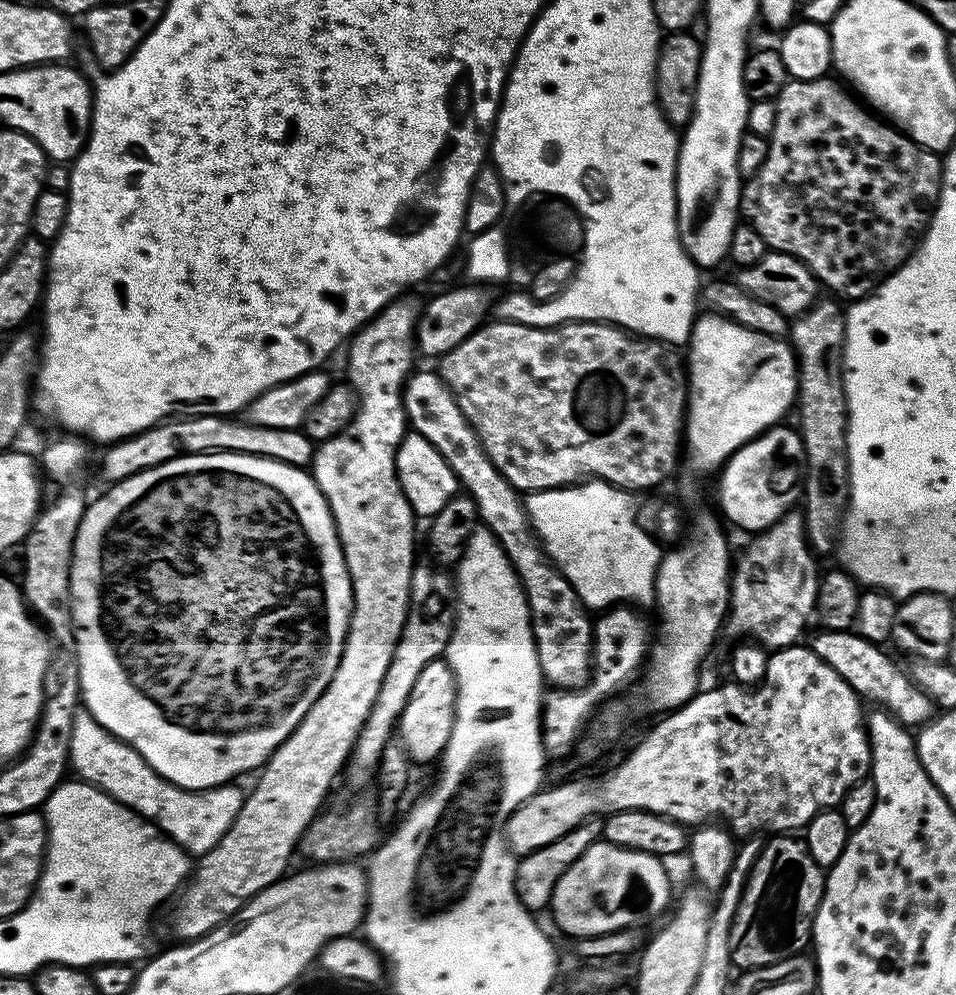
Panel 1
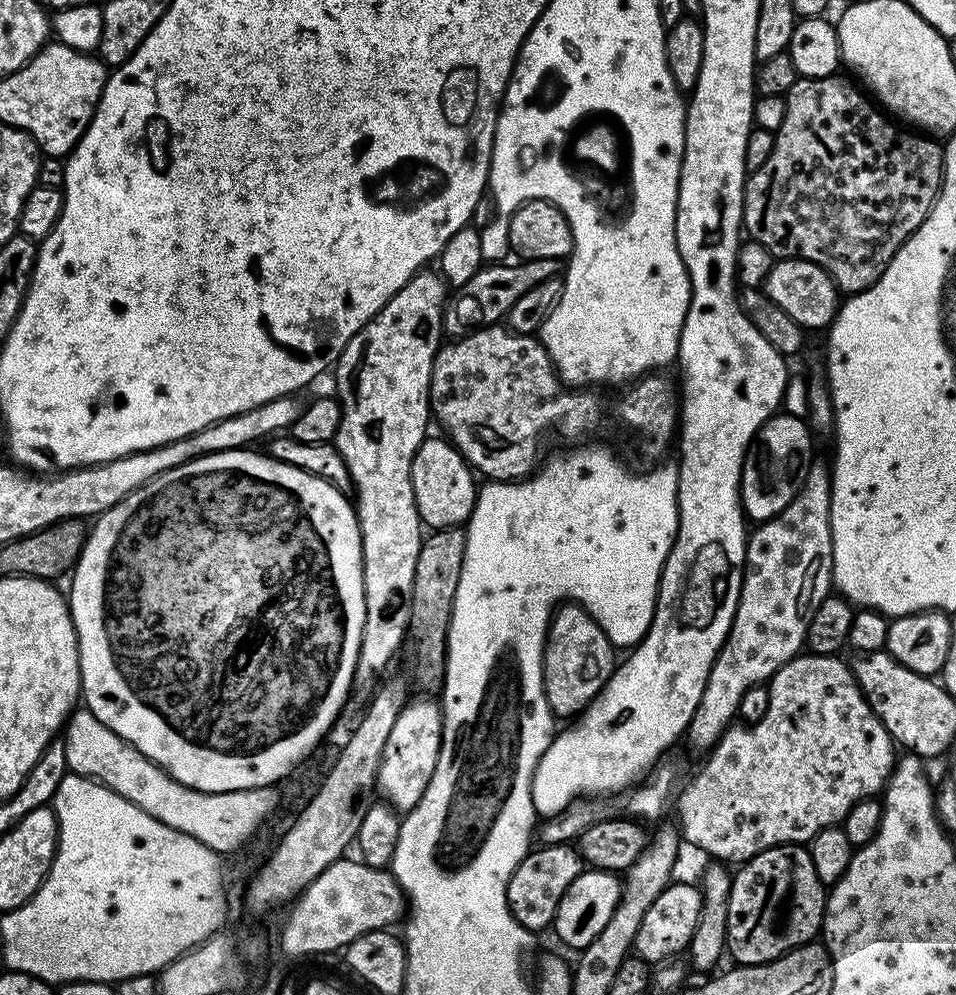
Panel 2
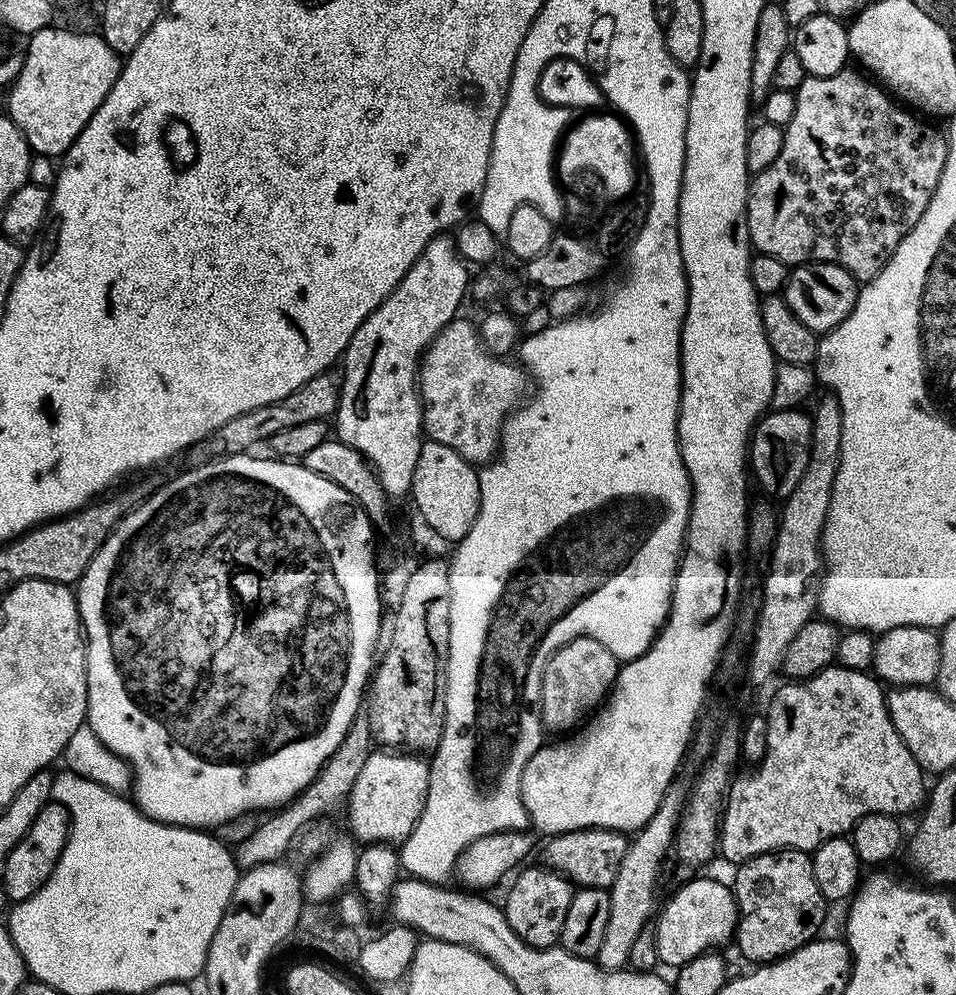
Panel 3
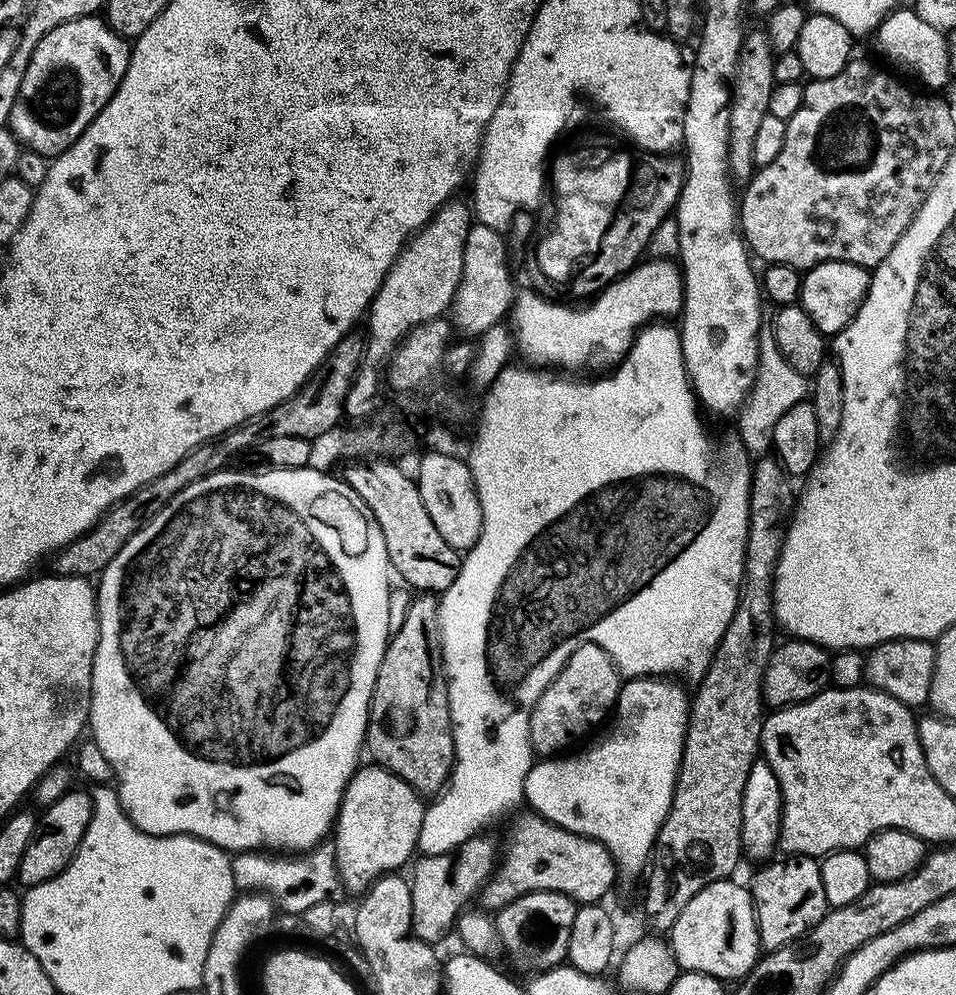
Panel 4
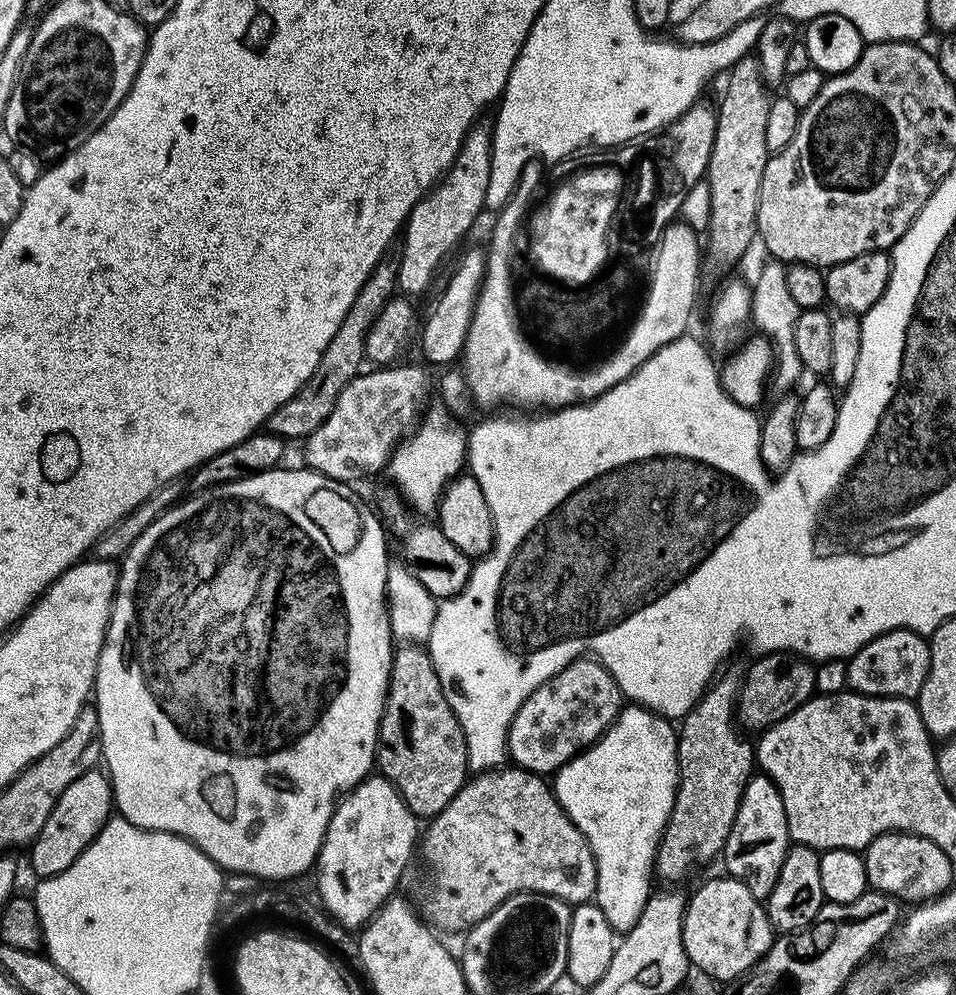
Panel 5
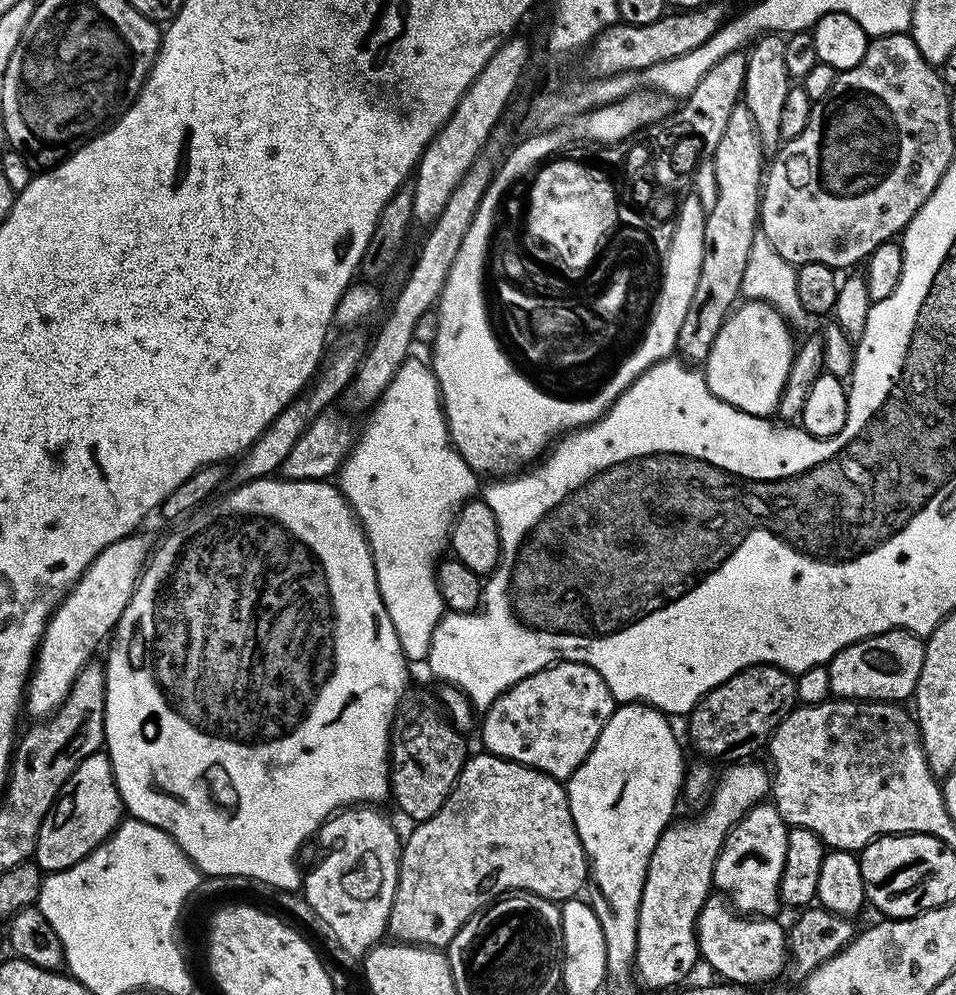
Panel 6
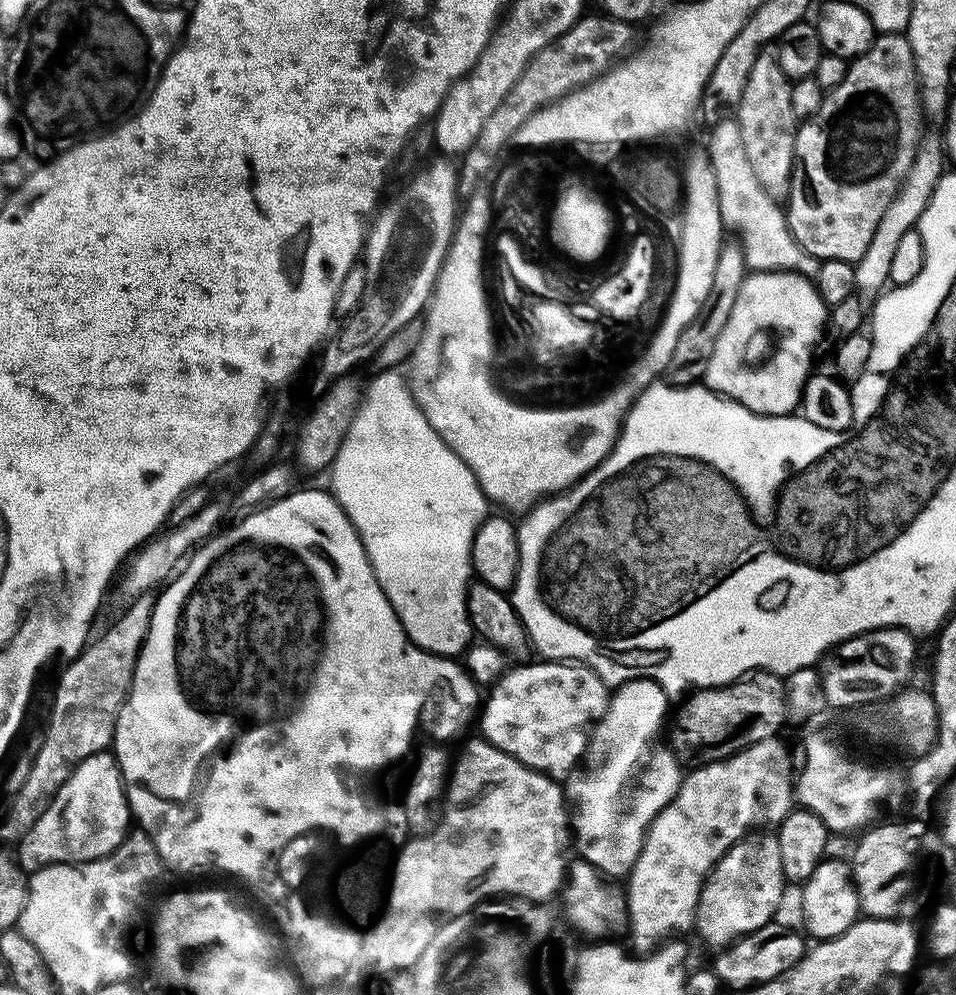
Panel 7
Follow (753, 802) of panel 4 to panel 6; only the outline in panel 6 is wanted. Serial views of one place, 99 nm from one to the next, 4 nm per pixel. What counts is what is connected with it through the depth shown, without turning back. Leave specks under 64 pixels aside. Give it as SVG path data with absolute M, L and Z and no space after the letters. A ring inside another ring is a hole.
M761 802L728 831L716 859L712 883L737 912L753 918L772 918L782 908L780 879L786 866L788 829L775 803Z

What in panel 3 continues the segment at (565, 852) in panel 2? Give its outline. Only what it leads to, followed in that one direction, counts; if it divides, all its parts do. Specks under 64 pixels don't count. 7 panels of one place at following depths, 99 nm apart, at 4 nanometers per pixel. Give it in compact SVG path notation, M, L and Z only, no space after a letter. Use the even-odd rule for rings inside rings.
M547 866L539 867L525 867L519 873L521 876L513 882L508 892L508 901L503 901L502 907L514 934L521 936L528 944L550 948L560 939L564 915L566 910L570 910L574 895L574 885L559 872Z

